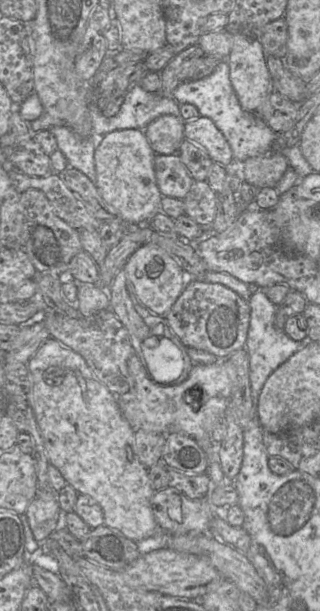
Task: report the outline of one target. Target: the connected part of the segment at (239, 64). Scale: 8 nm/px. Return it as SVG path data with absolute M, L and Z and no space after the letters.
M233 33L232 46L227 57L229 77L241 108L250 113L259 113L272 89L272 79L267 65L266 54L259 39L240 33Z

